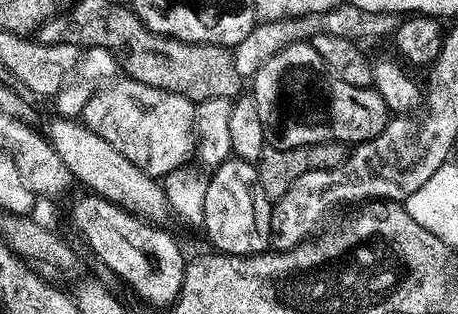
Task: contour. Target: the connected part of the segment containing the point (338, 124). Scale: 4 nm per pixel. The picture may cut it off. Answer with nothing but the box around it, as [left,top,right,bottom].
[250,43,390,150]

